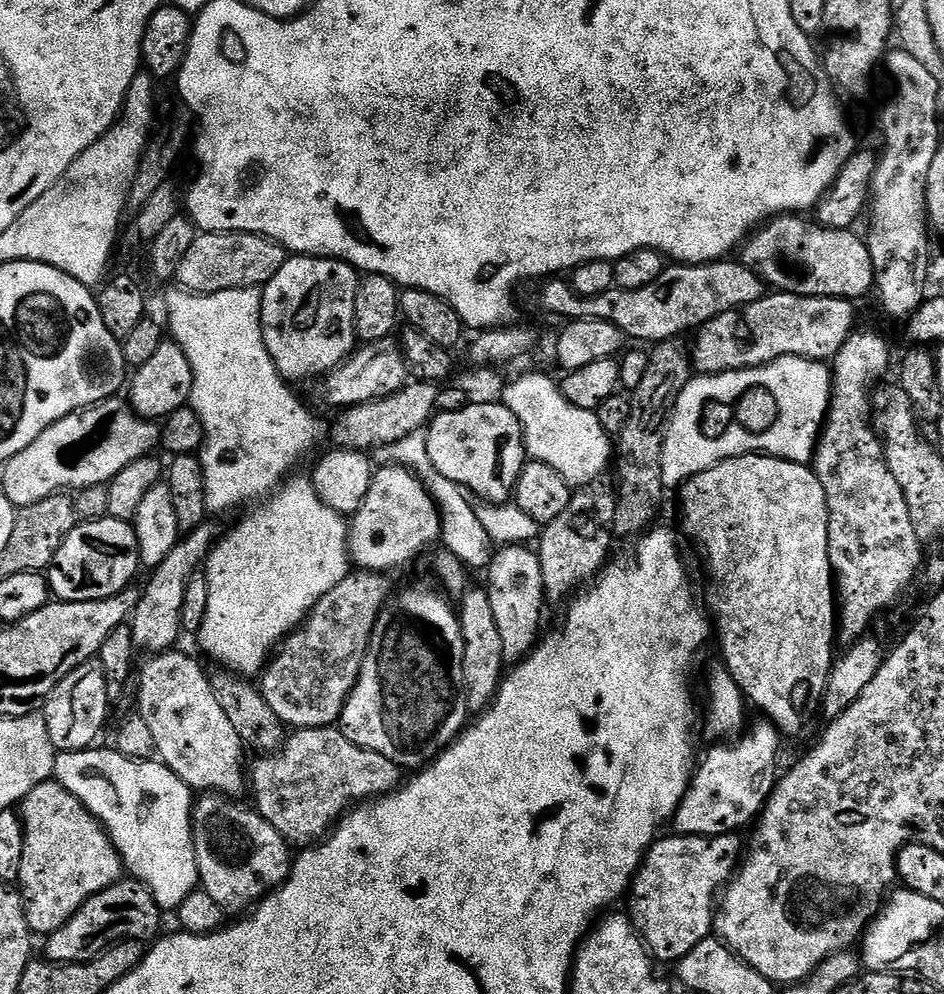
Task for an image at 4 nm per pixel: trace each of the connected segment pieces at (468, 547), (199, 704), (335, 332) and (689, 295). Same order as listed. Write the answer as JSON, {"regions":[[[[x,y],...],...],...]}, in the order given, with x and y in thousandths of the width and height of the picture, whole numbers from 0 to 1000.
{"regions":[[[[448,432],[431,438],[430,441],[423,442],[419,446],[397,452],[394,461],[403,469],[408,467],[426,468],[428,471],[435,472],[436,475],[448,482],[449,487],[460,500],[462,508],[465,509],[469,550],[485,560],[497,572],[516,572],[521,566],[523,558],[520,543],[504,516],[488,498],[487,488],[478,485],[477,481],[468,479],[462,473],[462,469],[454,457],[453,439]]],[[[179,654],[162,659],[161,664],[153,673],[147,673],[146,688],[148,684],[148,712],[146,712],[146,719],[155,722],[155,727],[159,729],[159,734],[163,741],[163,751],[165,752],[165,761],[168,768],[174,769],[184,779],[189,779],[189,783],[193,783],[193,787],[197,787],[200,793],[207,795],[212,799],[236,799],[243,803],[257,802],[257,797],[261,797],[261,765],[258,769],[258,757],[261,758],[261,749],[254,743],[254,736],[248,734],[248,730],[244,727],[244,722],[239,722],[239,718],[235,714],[235,710],[231,707],[231,702],[227,702],[227,694],[225,693],[225,685],[221,677],[216,677],[216,672],[203,660],[198,660],[192,654]]],[[[310,257],[299,268],[299,272],[294,272],[294,276],[290,276],[290,280],[286,280],[286,284],[280,287],[275,296],[275,323],[278,324],[278,336],[282,344],[282,352],[286,356],[286,360],[292,365],[292,370],[301,379],[302,383],[309,382],[331,382],[334,378],[338,380],[346,379],[349,374],[359,370],[374,354],[379,350],[379,339],[377,337],[377,301],[379,300],[379,288],[382,279],[379,277],[378,271],[367,265],[364,262],[345,262],[337,258],[316,258]]],[[[775,260],[757,262],[754,266],[722,266],[704,269],[697,284],[680,288],[680,292],[659,292],[651,289],[642,296],[613,298],[597,280],[585,280],[572,294],[572,306],[589,318],[603,322],[637,322],[655,328],[666,343],[698,344],[724,339],[752,324],[769,312],[785,310],[807,301],[811,287],[790,269]]]]}

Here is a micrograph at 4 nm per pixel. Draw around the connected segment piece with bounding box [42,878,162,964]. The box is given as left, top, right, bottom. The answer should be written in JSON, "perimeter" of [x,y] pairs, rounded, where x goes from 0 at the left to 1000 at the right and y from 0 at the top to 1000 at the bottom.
{"perimeter":[[[129,883],[121,891],[96,901],[66,936],[52,940],[46,947],[46,965],[55,970],[90,970],[126,946],[164,947],[171,941],[169,922],[172,914],[163,907],[163,899],[159,899],[156,891],[146,885]]]}

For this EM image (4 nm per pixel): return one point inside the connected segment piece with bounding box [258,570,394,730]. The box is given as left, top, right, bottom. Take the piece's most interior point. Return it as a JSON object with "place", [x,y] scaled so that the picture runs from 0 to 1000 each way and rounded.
{"place":[326,684]}

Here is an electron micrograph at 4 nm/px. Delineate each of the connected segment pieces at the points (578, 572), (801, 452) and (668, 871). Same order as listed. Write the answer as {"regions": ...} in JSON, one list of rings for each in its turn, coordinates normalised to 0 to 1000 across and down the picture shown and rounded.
{"regions":[[[[640,485],[621,487],[607,498],[604,509],[600,509],[600,513],[595,513],[587,525],[575,528],[570,540],[570,554],[574,565],[576,599],[582,609],[596,609],[603,601],[626,588],[645,566],[649,558],[648,530],[653,505],[649,492],[647,495]]],[[[829,358],[815,366],[808,366],[805,370],[788,370],[785,374],[762,374],[755,378],[745,376],[734,377],[729,383],[727,392],[716,405],[716,411],[712,414],[712,422],[708,424],[708,433],[703,437],[703,448],[701,449],[701,485],[704,492],[719,492],[733,479],[738,479],[740,475],[746,475],[754,471],[763,463],[772,463],[779,459],[789,459],[796,455],[803,455],[810,459],[823,459],[837,465],[859,468],[862,463],[864,445],[869,441],[869,432],[872,431],[874,423],[877,421],[877,405],[881,403],[881,376],[876,365],[868,362],[855,362],[844,358]]],[[[721,841],[696,844],[663,898],[663,921],[683,954],[696,967],[719,968],[739,948],[751,945],[756,934],[761,898],[775,884],[786,865],[784,841]]]]}

